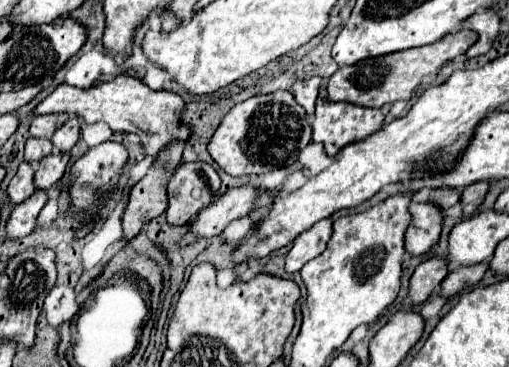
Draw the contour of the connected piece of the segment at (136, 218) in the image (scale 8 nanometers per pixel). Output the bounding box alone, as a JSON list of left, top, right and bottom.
[122,140,186,240]

